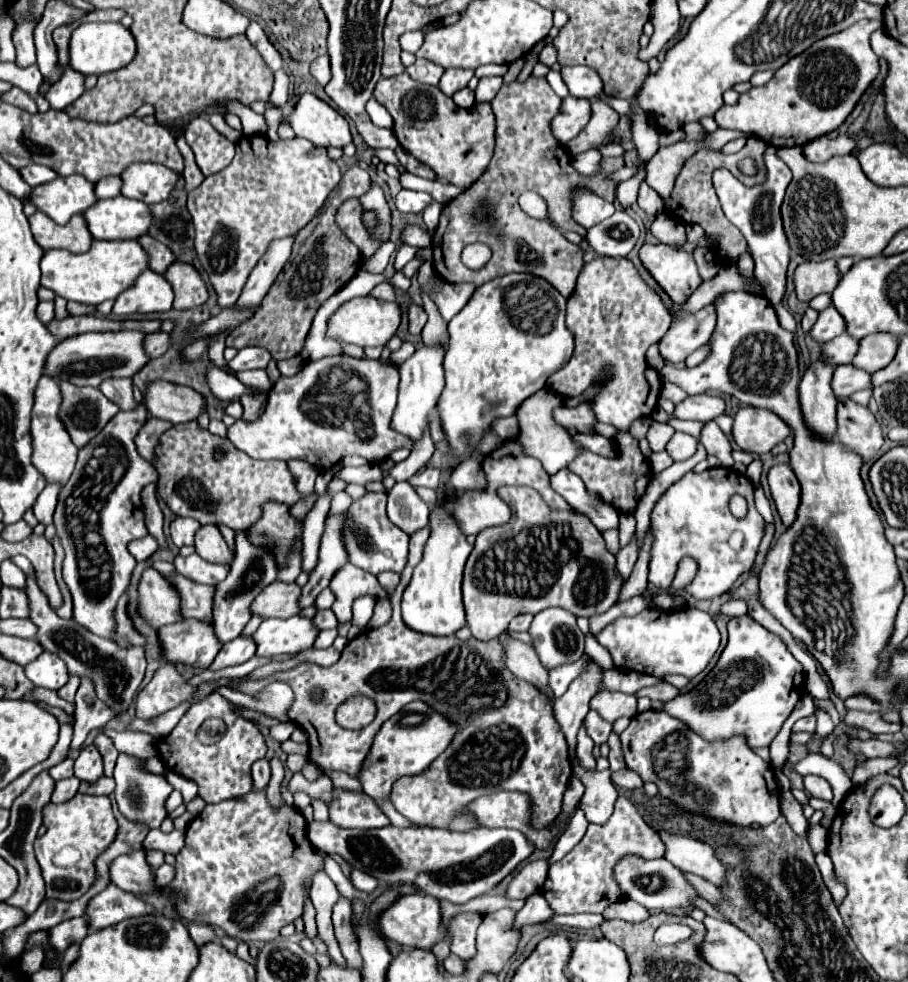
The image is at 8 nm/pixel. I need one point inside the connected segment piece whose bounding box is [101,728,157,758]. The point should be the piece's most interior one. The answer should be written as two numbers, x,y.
132,743

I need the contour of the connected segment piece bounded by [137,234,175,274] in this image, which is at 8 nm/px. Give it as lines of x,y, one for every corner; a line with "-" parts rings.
149,234
137,238
137,242
145,248
145,252
147,252
147,256
149,256
149,268
151,268
153,272
163,274
163,272
167,270
167,266
169,266
171,262
175,262
173,252
171,252
165,244
161,244
161,242
157,242
155,238
151,238

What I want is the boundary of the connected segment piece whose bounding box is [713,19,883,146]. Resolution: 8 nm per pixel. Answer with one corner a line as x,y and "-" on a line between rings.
865,19
845,32
817,40
813,48
783,64
765,86
741,94
735,106
725,104
713,118
719,128
751,132
773,146
801,146
837,130
879,72
879,58
871,50
869,36
882,25
882,21

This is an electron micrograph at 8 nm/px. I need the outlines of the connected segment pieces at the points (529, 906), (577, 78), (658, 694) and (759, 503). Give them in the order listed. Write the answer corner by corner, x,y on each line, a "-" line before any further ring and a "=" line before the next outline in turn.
535,892
535,894
531,894
527,898
525,906
515,914
515,920
513,920
511,928
517,928
517,932
519,932
519,930
523,930
523,926
545,922
551,916
553,916
553,912
551,912
547,900
539,892
=
563,66
561,76
563,76
571,96
591,100
591,98
597,98
599,94
603,94
601,76
587,66
=
661,682
657,686
647,686
647,688
641,688
641,690
635,692
637,698
647,697
651,698
651,700
663,700
663,702
675,698
677,694
679,694
679,690
673,688
671,684
665,684
665,682
=
760,485
756,487
757,488
755,488
754,491
755,505
759,513
763,516
765,527
767,527
768,524
774,522
771,504
769,499
766,497
763,488

